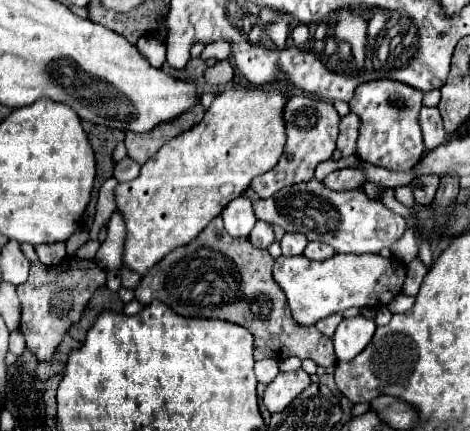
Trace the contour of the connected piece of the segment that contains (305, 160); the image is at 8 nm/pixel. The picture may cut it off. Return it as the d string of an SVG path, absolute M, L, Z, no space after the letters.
M303 95L289 97L283 107L283 123L285 123L287 141L285 141L285 149L277 167L269 171L269 177L265 173L263 177L255 177L251 181L251 189L263 199L271 197L285 185L309 181L313 177L317 163L331 159L331 153L335 151L335 141L339 133L339 115L329 101L319 101L319 99L303 97Z

